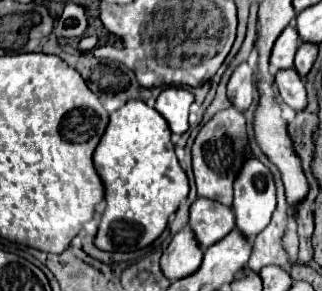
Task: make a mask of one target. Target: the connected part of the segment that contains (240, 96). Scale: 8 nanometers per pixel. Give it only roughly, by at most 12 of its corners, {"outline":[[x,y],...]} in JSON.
{"outline":[[240,63],[228,81],[228,97],[240,111],[254,99],[252,65]]}

